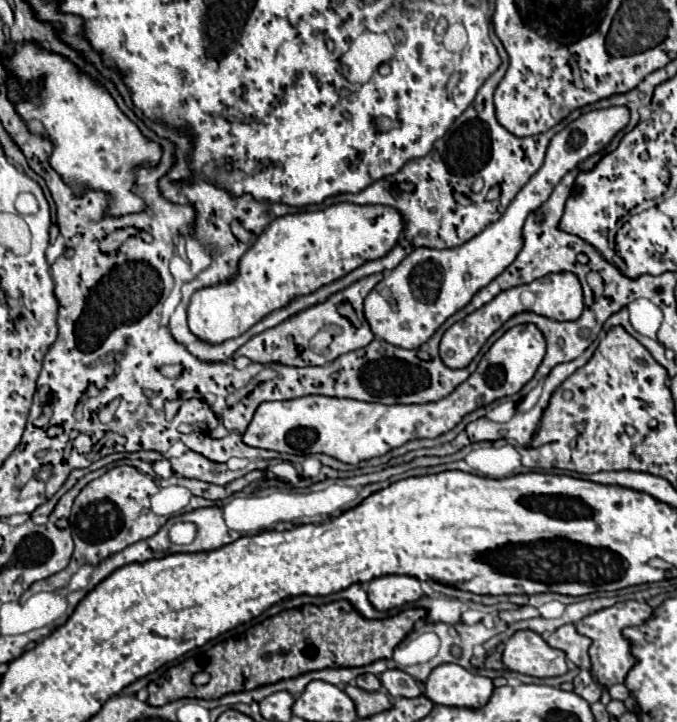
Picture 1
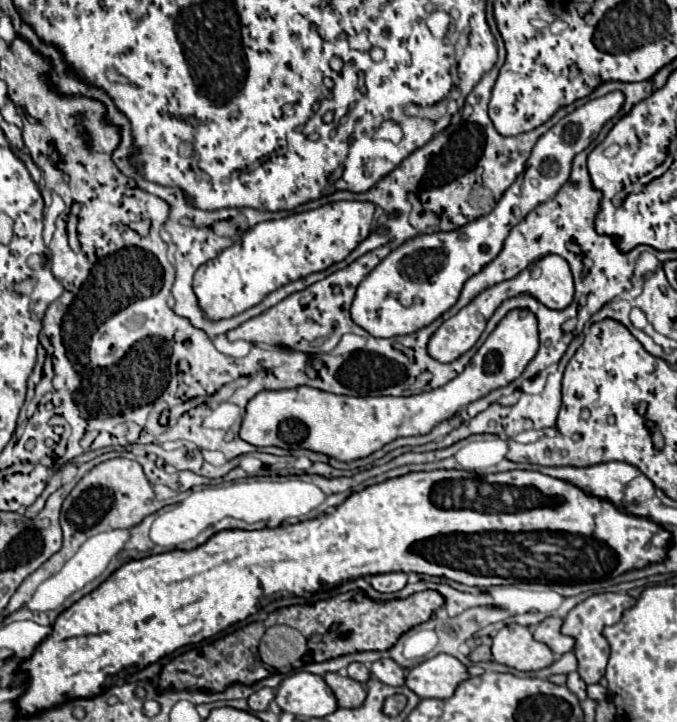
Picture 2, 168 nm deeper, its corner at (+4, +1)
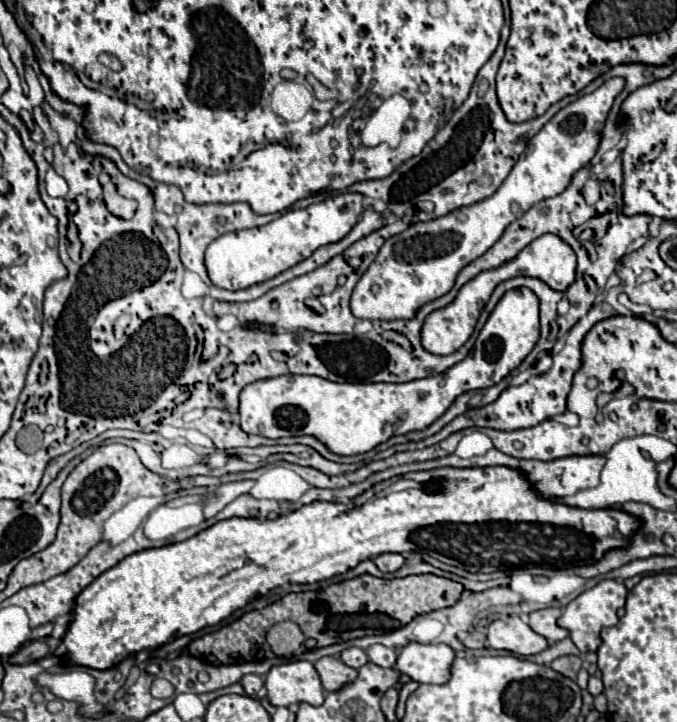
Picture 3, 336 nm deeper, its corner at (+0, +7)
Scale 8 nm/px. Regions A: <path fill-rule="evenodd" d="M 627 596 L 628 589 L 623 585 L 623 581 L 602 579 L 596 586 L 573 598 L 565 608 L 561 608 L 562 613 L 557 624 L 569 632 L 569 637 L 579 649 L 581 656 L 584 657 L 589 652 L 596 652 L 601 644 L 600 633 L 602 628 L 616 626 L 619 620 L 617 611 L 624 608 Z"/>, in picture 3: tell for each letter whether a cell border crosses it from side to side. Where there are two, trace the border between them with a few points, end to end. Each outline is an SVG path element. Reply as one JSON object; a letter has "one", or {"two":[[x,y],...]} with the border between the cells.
{"A":"one"}

